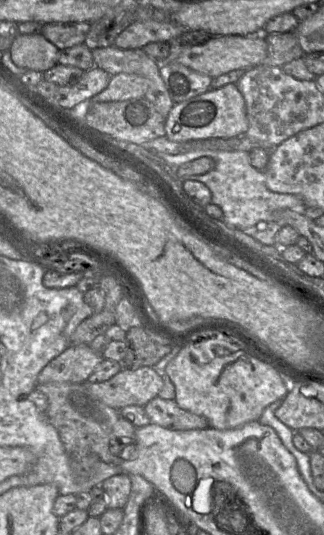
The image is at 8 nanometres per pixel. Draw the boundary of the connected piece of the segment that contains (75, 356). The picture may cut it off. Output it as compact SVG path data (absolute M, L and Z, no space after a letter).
M70 345L41 370L37 383L85 383L103 359L89 345Z

